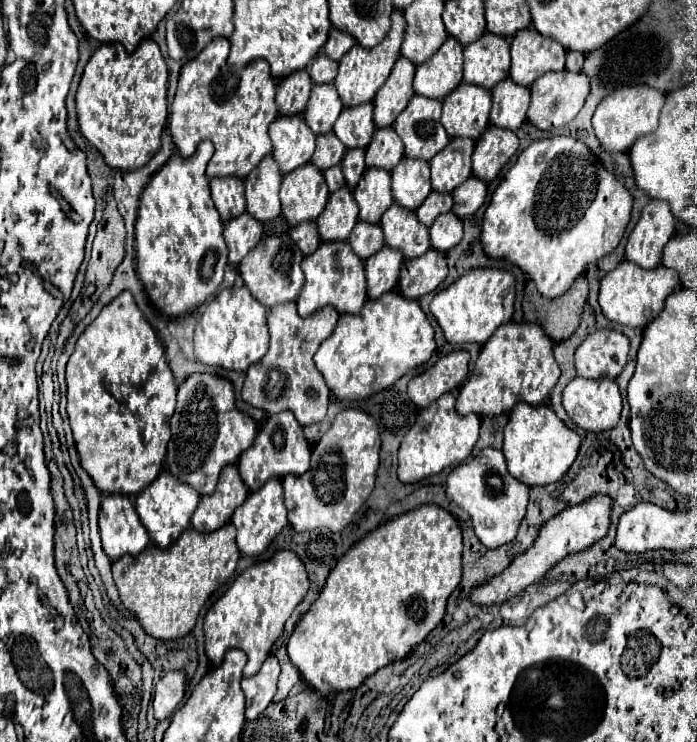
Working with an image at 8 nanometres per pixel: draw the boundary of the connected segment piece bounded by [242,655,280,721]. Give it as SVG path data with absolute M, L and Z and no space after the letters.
M274 655L266 659L266 663L260 667L260 671L252 677L242 679L242 691L246 695L246 719L258 719L264 709L272 703L276 695L276 683L280 675L280 665Z

